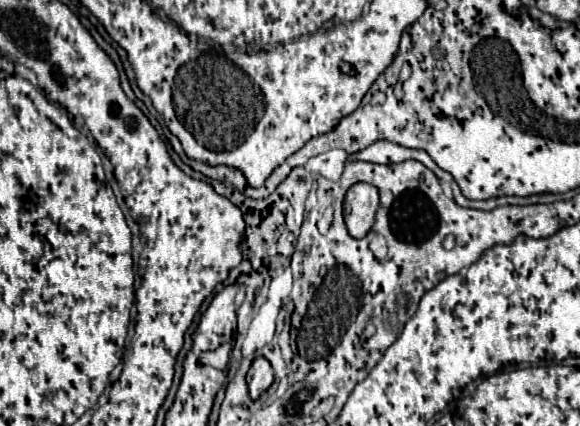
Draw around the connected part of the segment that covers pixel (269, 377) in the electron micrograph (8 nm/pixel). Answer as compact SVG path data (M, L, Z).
M256 358L248 370L248 376L246 376L246 382L248 383L248 392L250 392L250 398L256 400L260 398L274 382L274 370L270 366L270 362L266 358Z

